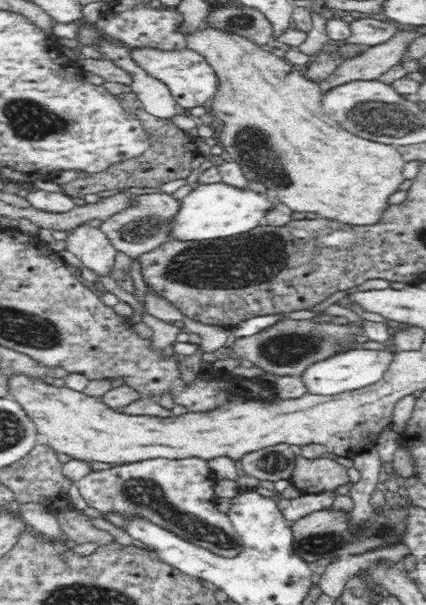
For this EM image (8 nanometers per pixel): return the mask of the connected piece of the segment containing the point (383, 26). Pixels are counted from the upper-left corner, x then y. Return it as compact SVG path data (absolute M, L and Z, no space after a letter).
M380 16L357 18L348 23L351 35L347 43L364 44L365 47L376 46L389 41L398 31L396 25Z

